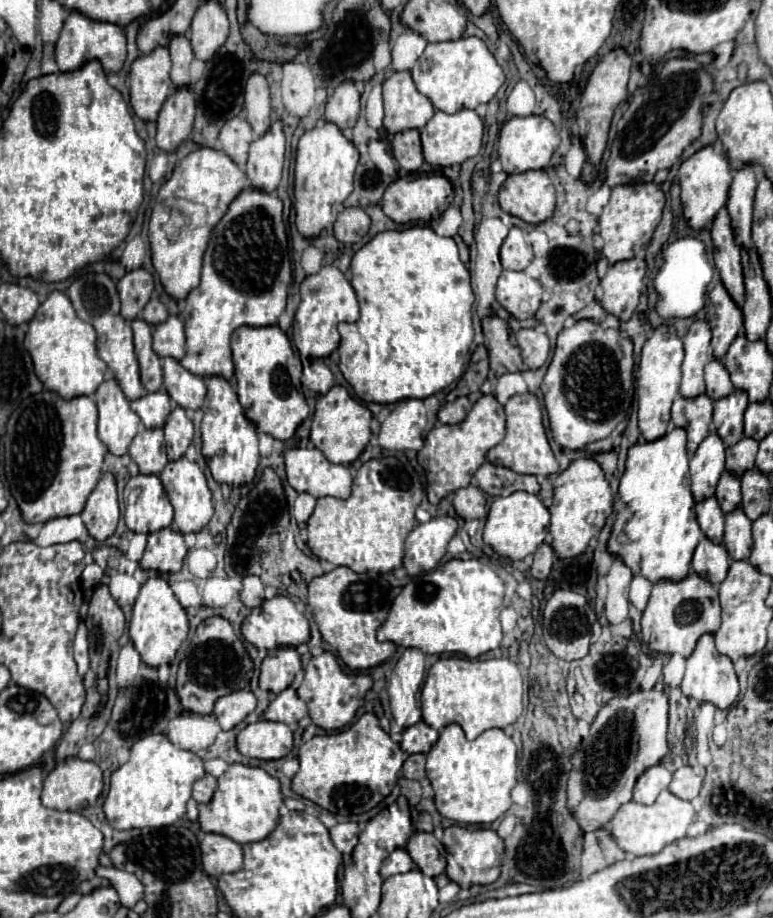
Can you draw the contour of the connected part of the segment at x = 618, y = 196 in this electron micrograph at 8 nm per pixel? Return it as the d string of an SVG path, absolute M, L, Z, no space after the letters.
M634 182L612 188L612 196L600 214L600 236L604 238L602 256L608 258L610 264L634 258L646 242L650 242L666 204L666 196L656 182Z

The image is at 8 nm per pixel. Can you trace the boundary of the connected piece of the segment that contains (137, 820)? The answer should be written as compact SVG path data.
M150 734L132 746L130 760L112 774L110 792L104 800L106 818L118 830L170 826L186 814L192 784L204 774L204 760L200 756L176 748L166 734Z

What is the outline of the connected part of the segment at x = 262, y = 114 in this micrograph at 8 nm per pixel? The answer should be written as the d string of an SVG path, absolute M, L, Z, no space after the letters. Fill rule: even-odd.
M252 74L252 78L246 84L244 98L246 98L244 102L246 120L258 138L266 134L270 128L270 92L268 92L268 82L262 74Z

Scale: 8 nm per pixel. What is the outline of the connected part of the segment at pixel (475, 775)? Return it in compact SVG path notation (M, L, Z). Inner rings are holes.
M458 724L442 728L438 742L426 754L426 776L434 788L438 812L460 824L492 824L512 806L510 790L516 786L518 750L500 728L482 732L476 740L466 740Z

